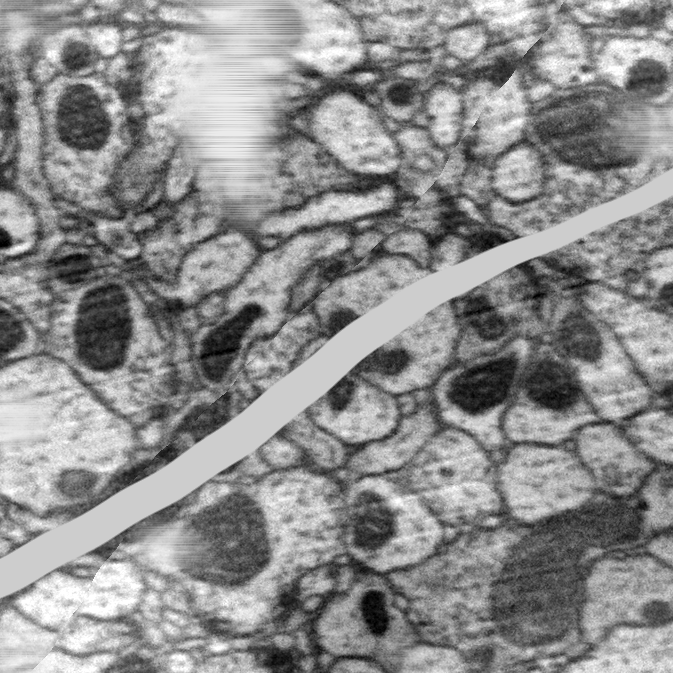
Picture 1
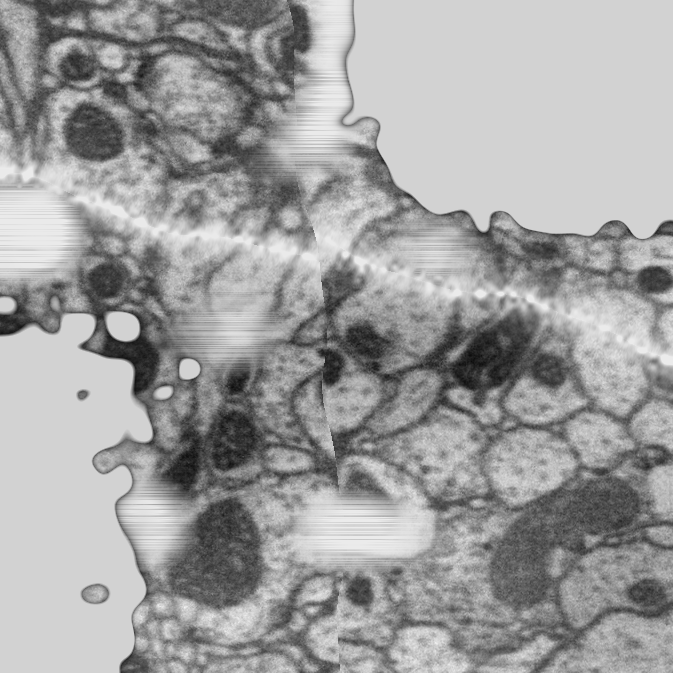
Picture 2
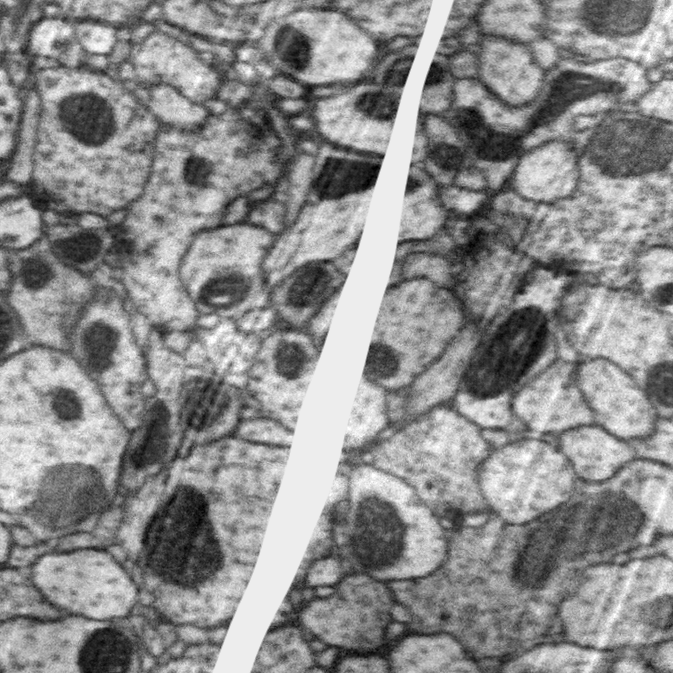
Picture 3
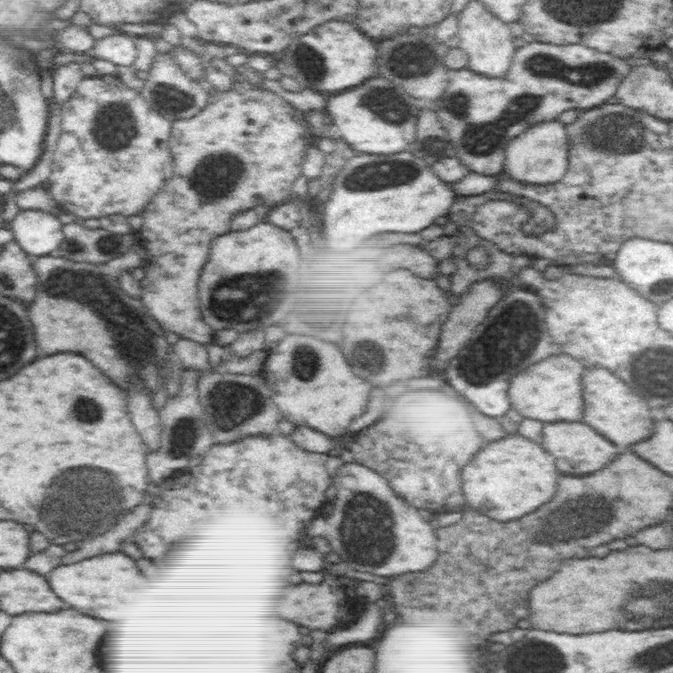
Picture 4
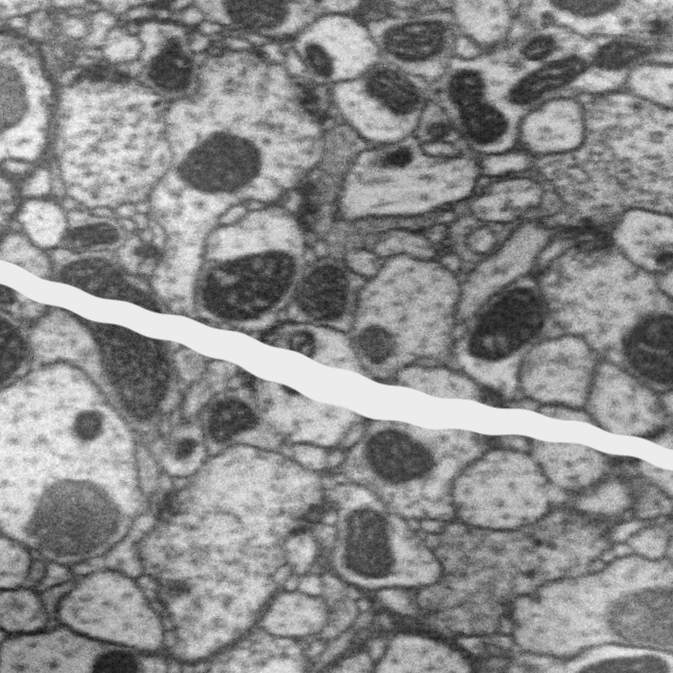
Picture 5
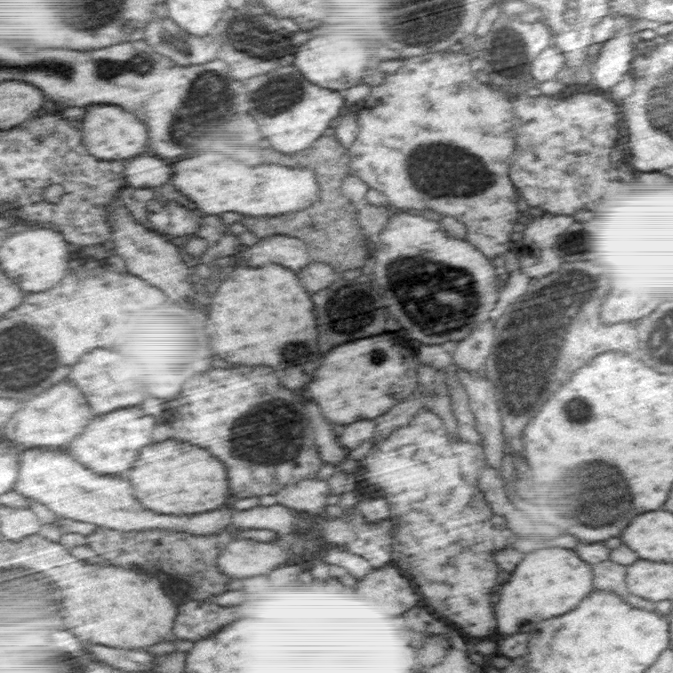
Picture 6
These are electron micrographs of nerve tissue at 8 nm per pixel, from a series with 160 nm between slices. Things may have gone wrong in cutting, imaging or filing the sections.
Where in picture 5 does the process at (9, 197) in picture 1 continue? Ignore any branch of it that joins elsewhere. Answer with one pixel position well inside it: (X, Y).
(45, 223)

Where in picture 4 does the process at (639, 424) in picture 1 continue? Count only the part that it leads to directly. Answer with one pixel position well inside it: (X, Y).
(672, 449)

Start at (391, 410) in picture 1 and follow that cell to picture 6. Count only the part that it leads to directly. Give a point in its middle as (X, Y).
(361, 379)

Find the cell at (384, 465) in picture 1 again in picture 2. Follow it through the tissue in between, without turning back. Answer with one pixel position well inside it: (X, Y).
(418, 392)

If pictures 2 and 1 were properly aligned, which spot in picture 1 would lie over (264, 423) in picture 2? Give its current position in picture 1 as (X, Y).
(252, 382)

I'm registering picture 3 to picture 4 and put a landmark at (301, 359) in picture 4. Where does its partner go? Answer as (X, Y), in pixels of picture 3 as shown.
(277, 351)

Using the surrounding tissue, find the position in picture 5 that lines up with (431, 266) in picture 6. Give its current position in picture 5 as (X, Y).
(244, 257)

